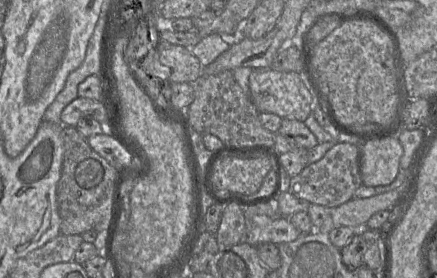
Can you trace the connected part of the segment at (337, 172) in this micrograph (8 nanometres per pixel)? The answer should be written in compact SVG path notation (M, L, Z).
M348 142L336 143L317 162L308 164L300 174L290 180L289 192L294 196L328 208L338 207L354 198L354 193L363 183L359 166L359 147Z

